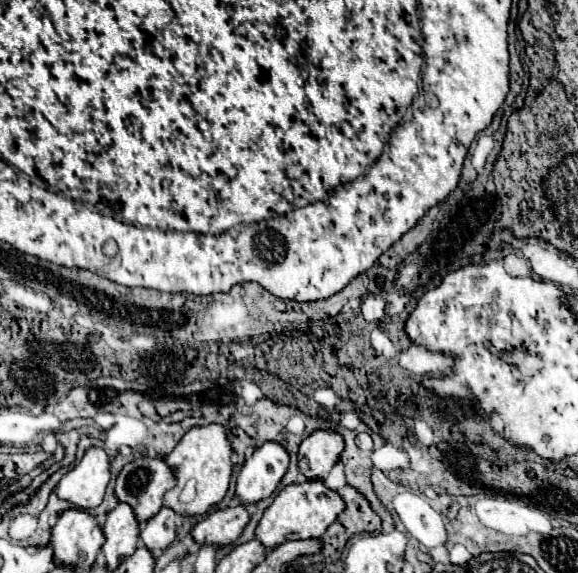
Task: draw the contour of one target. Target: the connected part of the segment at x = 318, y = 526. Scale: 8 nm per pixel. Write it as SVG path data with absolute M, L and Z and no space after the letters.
M317 479L317 483L295 483L285 487L273 501L273 505L269 509L265 509L257 529L255 529L255 539L267 549L273 551L275 547L279 547L283 541L291 541L291 539L317 539L325 533L325 529L333 523L333 519L337 519L337 515L341 513L341 507L345 507L343 499L327 489L323 485L323 481Z

